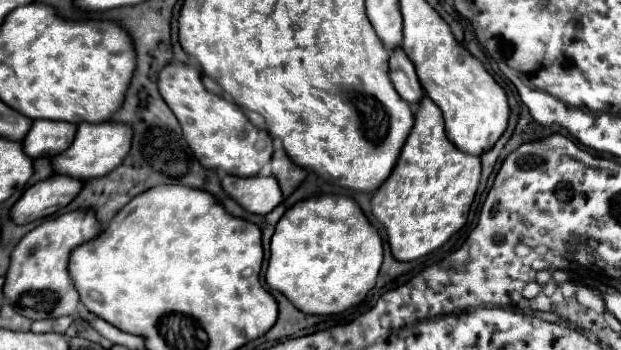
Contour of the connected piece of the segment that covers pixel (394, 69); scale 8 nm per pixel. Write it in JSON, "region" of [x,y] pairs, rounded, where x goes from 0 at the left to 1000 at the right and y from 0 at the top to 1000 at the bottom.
{"region":[[[638,140],[634,157],[628,157],[628,231],[654,294],[673,300],[673,283],[680,283],[683,254],[670,220],[663,174],[644,140]]]}

